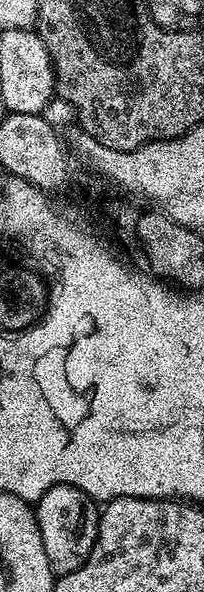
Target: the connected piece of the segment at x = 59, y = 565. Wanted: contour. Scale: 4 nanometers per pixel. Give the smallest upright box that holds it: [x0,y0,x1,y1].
[36,485,100,576]

